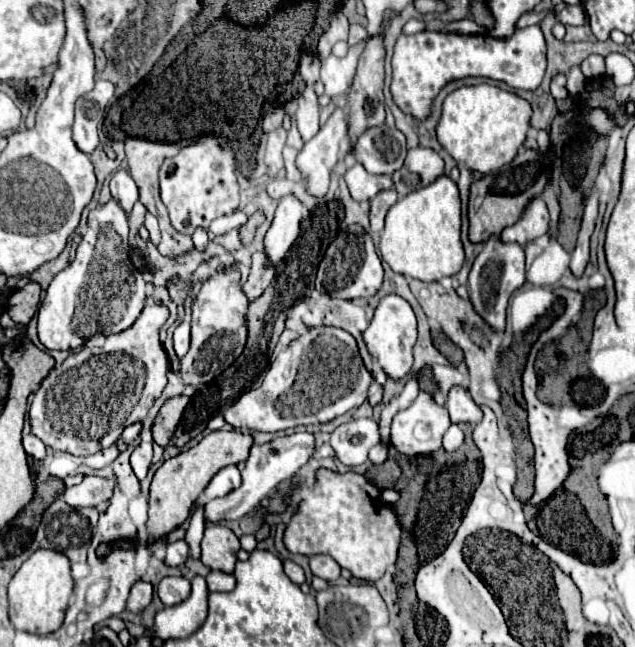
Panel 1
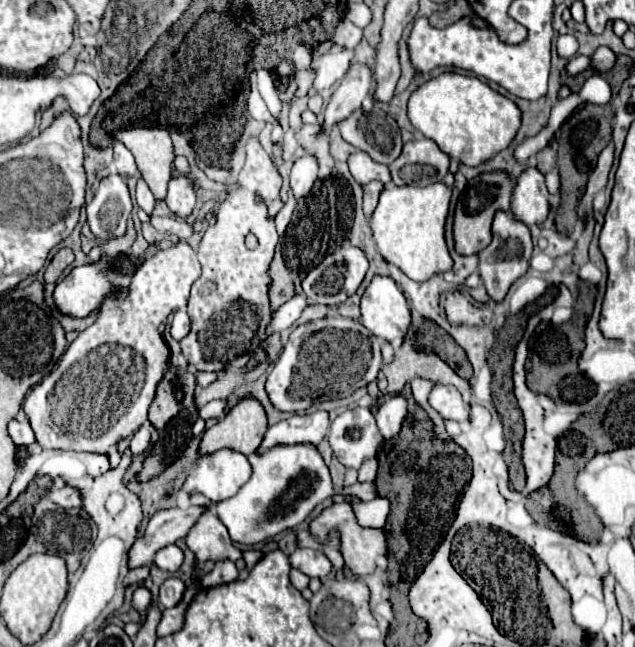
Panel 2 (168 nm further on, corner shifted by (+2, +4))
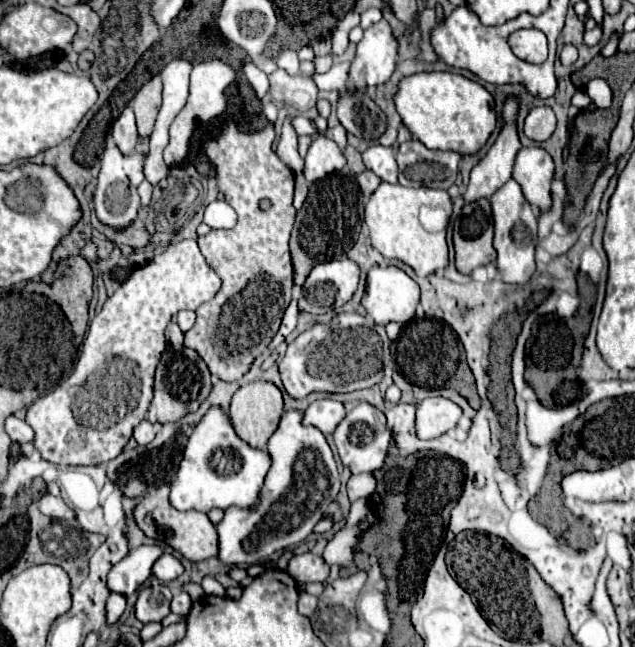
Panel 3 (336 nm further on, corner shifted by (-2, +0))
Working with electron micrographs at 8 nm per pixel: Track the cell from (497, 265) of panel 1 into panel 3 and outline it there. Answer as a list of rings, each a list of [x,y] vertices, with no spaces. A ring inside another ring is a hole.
[[[509,179],[503,187],[499,187],[491,195],[491,207],[493,207],[493,225],[495,225],[495,251],[497,251],[497,271],[501,273],[501,279],[511,285],[527,283],[531,275],[535,273],[535,259],[533,251],[537,247],[537,215],[533,207],[525,201],[521,187],[515,179]]]

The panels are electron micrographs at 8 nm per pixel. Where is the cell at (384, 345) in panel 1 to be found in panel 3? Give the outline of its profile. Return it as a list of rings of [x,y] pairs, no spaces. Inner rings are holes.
[[[373,267],[367,275],[367,287],[363,295],[363,307],[367,315],[377,323],[377,325],[387,325],[387,323],[399,323],[405,325],[415,317],[415,307],[419,303],[419,287],[417,283],[407,277],[401,269],[397,267]]]

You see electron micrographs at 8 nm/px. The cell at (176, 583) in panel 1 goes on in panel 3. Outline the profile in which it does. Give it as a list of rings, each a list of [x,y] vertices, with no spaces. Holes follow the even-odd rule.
[[[185,591],[175,593],[173,601],[171,601],[171,611],[179,613],[179,615],[187,615],[189,609],[191,609],[191,597],[189,597],[189,593],[185,593]]]

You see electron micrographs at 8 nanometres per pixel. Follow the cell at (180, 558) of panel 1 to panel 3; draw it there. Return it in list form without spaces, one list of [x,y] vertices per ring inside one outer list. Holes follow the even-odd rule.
[[[171,553],[161,555],[161,557],[155,561],[155,565],[153,565],[153,575],[155,575],[159,581],[165,581],[165,583],[177,579],[181,573],[183,573],[181,561],[179,561],[177,557],[173,557]]]

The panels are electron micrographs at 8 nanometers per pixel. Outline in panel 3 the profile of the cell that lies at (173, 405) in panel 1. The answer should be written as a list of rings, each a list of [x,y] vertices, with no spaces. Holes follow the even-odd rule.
[[[167,345],[165,353],[161,355],[157,373],[155,373],[155,397],[147,413],[147,421],[151,423],[175,423],[187,413],[195,411],[201,401],[209,395],[211,391],[211,377],[207,371],[207,365],[201,361],[201,357],[191,351],[175,351],[171,345]]]

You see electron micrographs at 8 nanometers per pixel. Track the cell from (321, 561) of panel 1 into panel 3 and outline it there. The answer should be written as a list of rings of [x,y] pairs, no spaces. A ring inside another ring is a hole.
[[[313,553],[293,555],[287,565],[287,573],[293,575],[297,583],[311,583],[311,581],[325,581],[329,577],[329,565],[323,557]]]

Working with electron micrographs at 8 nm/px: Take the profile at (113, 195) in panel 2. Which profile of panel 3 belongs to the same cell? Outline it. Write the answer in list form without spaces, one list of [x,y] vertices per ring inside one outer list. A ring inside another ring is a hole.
[[[107,143],[101,155],[101,163],[103,167],[101,167],[97,191],[93,197],[97,219],[115,231],[125,231],[133,225],[139,211],[137,185],[143,181],[143,157],[139,153],[133,153],[131,157],[123,157],[113,143]]]

